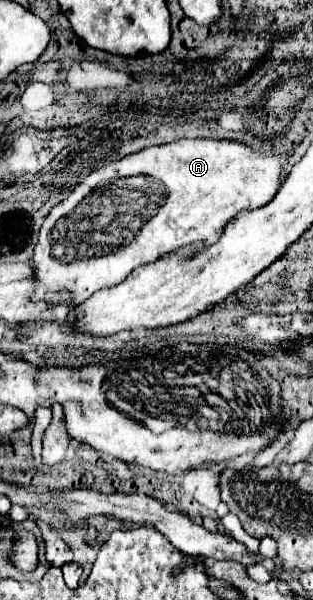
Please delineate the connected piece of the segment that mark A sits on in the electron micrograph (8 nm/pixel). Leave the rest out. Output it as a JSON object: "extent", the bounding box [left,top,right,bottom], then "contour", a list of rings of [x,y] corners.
{"extent":[30,140,292,310],"contour":[[[178,140],[172,144],[164,144],[164,146],[152,146],[152,148],[144,148],[136,154],[124,156],[112,164],[106,164],[94,172],[90,172],[78,186],[74,186],[74,190],[70,192],[70,196],[66,200],[62,200],[60,204],[56,204],[48,216],[42,222],[42,228],[38,232],[38,244],[34,248],[32,254],[32,268],[34,268],[34,278],[36,278],[36,288],[30,296],[32,302],[48,302],[52,306],[58,304],[66,304],[70,310],[78,308],[86,298],[90,298],[90,294],[94,294],[96,290],[102,288],[110,288],[118,282],[122,282],[134,268],[156,262],[160,256],[176,252],[178,248],[184,246],[192,246],[196,242],[202,242],[204,246],[212,246],[218,238],[220,232],[224,230],[224,224],[228,224],[230,220],[234,220],[238,216],[238,212],[242,210],[256,210],[260,206],[264,206],[266,202],[272,200],[272,196],[278,192],[280,182],[282,182],[282,170],[292,164],[292,158],[286,154],[272,154],[272,152],[262,152],[262,150],[254,150],[246,144],[240,142],[232,142],[232,140]]]}

